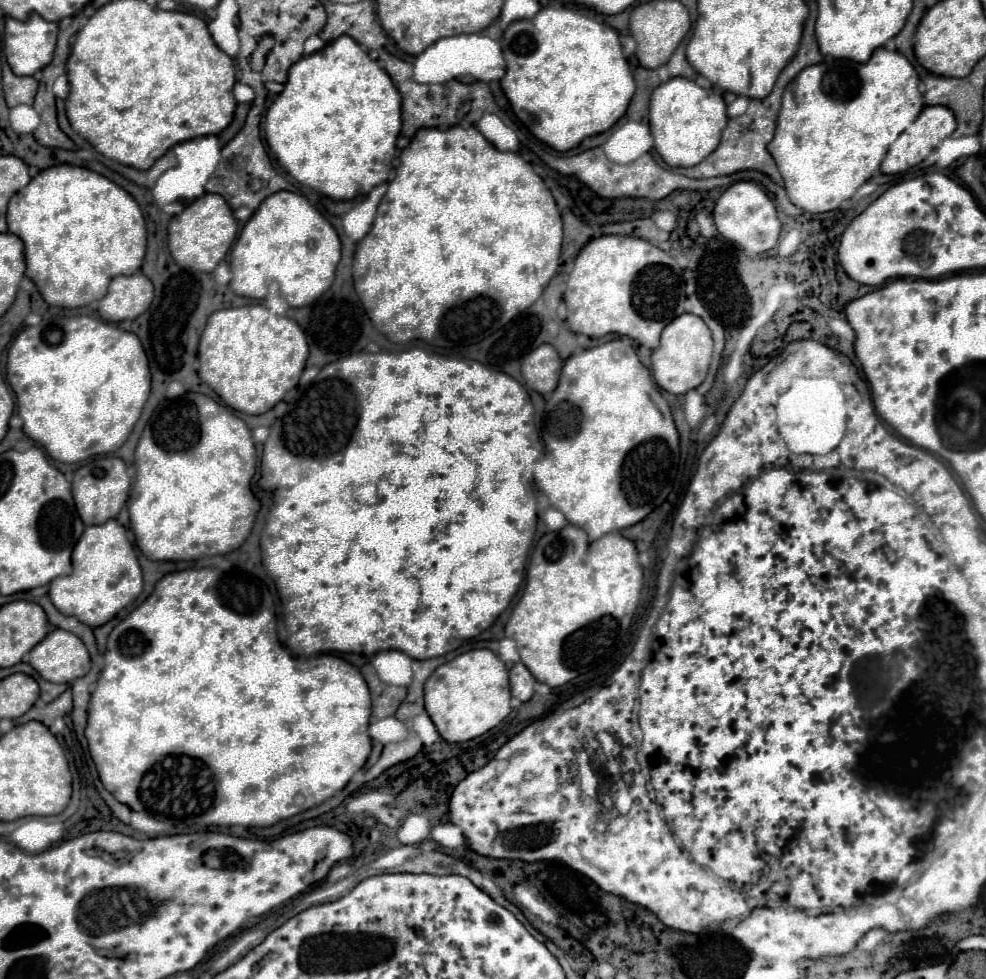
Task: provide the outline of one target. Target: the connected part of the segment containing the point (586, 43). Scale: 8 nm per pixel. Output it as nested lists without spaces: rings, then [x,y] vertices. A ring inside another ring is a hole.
[[[549,5],[543,7],[543,10],[533,18],[533,20],[517,20],[513,22],[503,38],[501,38],[501,48],[503,48],[503,56],[505,56],[505,62],[507,62],[507,74],[505,78],[501,80],[501,88],[505,92],[505,96],[509,98],[511,102],[511,108],[513,112],[517,114],[517,118],[529,128],[529,132],[533,136],[537,136],[541,142],[545,142],[547,146],[557,152],[565,153],[571,148],[575,148],[583,138],[587,136],[593,136],[593,134],[601,134],[605,130],[609,130],[627,110],[629,106],[629,100],[635,92],[635,80],[633,80],[633,74],[631,74],[631,68],[629,68],[629,63],[626,58],[623,58],[623,52],[621,52],[621,42],[619,42],[619,34],[617,30],[613,30],[611,26],[607,23],[605,17],[602,22],[595,22],[593,18],[588,18],[585,14],[577,9],[569,8],[567,5]]]

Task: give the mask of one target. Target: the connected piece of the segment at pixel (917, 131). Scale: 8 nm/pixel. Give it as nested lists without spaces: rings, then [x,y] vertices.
[[[925,106],[923,112],[919,114],[919,118],[895,140],[893,148],[887,152],[883,164],[881,164],[881,172],[883,174],[899,174],[905,172],[909,168],[913,168],[915,164],[923,162],[945,138],[949,138],[957,128],[957,120],[955,114],[945,108],[945,106]]]

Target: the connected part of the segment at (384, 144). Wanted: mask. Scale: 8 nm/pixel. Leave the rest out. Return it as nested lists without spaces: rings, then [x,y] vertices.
[[[347,34],[329,42],[323,50],[303,56],[289,68],[283,92],[271,104],[265,116],[267,146],[277,162],[303,186],[333,200],[353,200],[369,194],[381,182],[387,182],[395,140],[401,131],[401,96],[389,74],[369,58],[369,54]]]

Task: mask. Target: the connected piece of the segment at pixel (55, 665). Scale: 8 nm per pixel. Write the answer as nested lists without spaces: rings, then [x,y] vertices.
[[[53,630],[29,652],[29,664],[47,682],[69,684],[85,676],[91,668],[85,644],[67,630]]]

